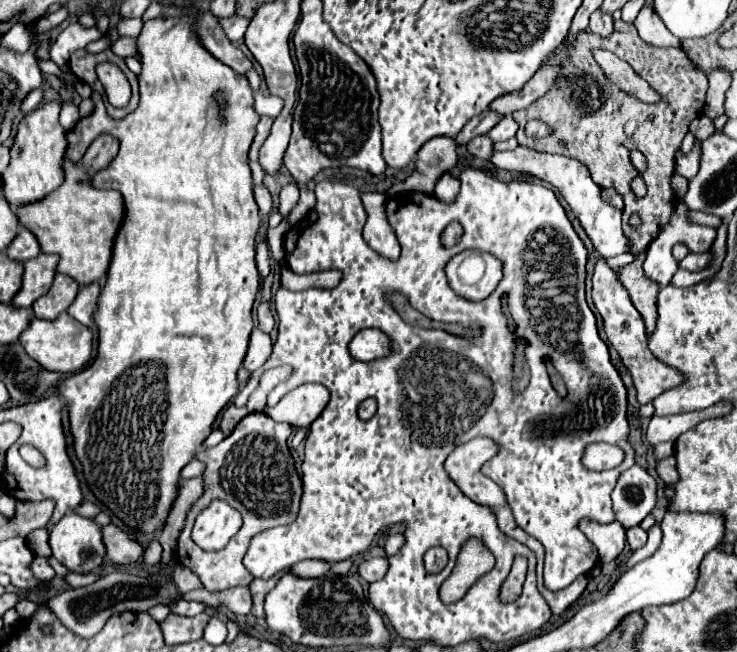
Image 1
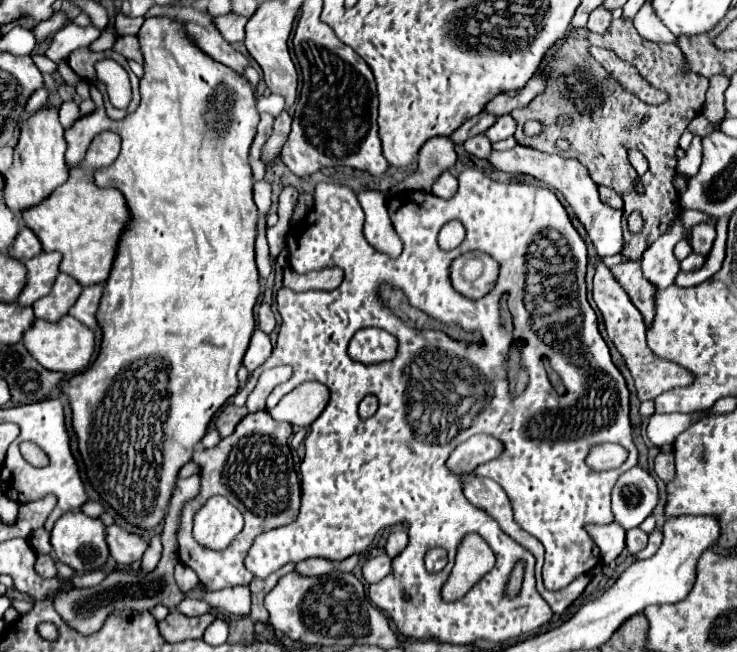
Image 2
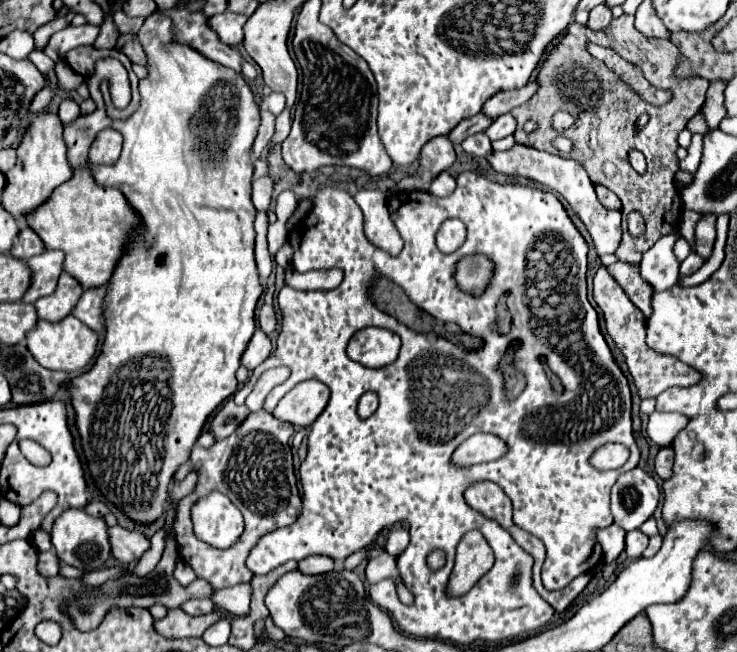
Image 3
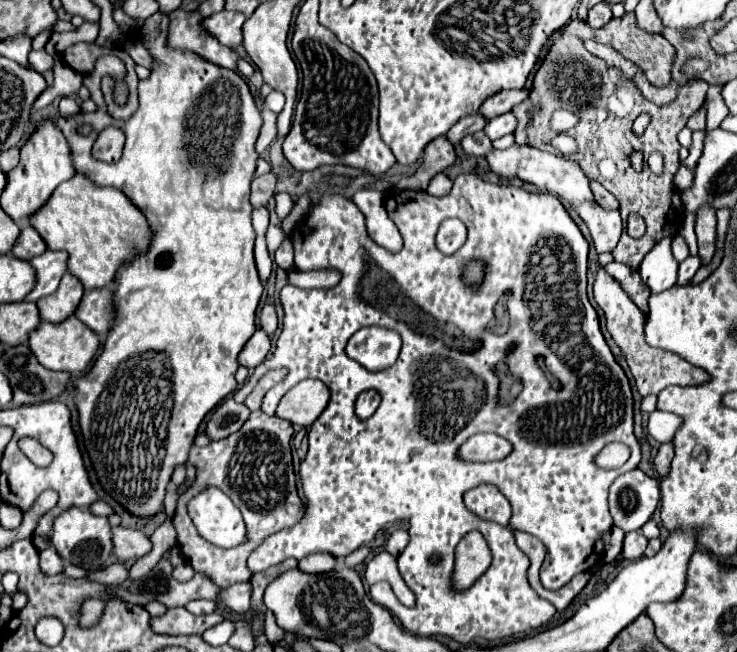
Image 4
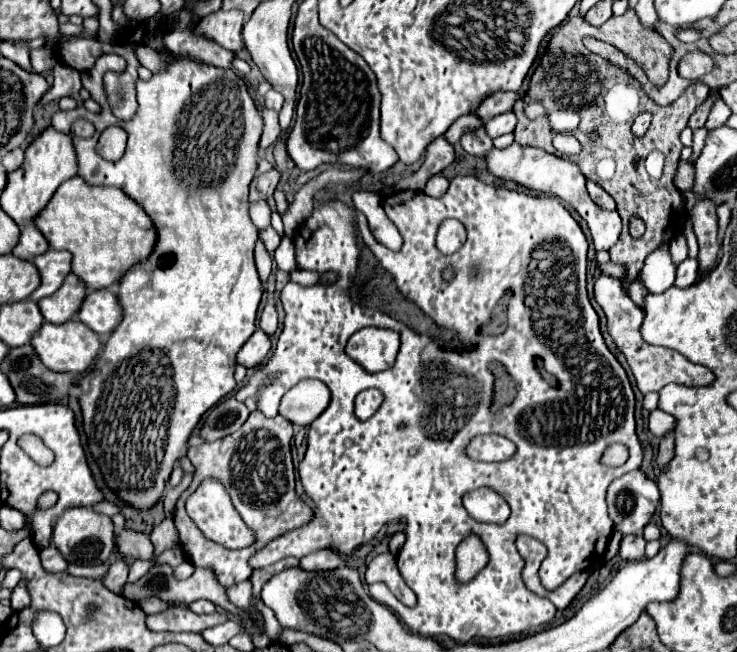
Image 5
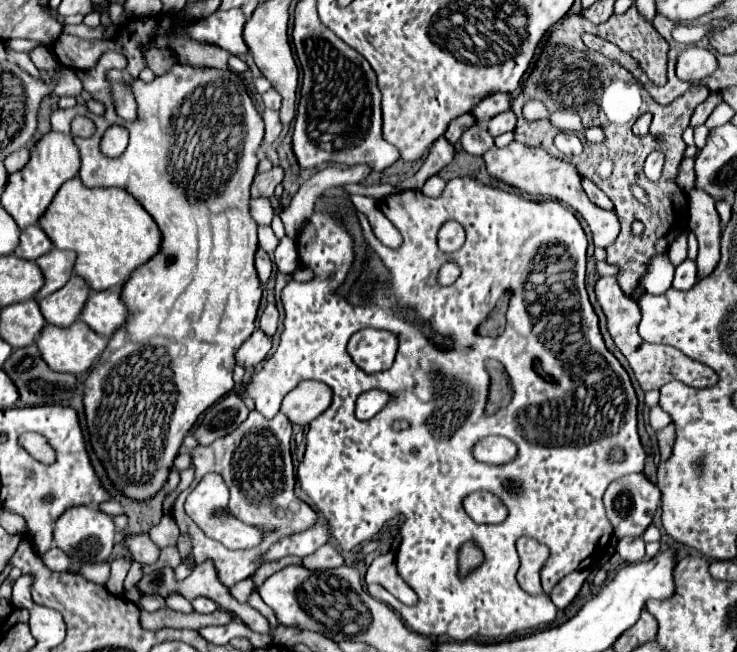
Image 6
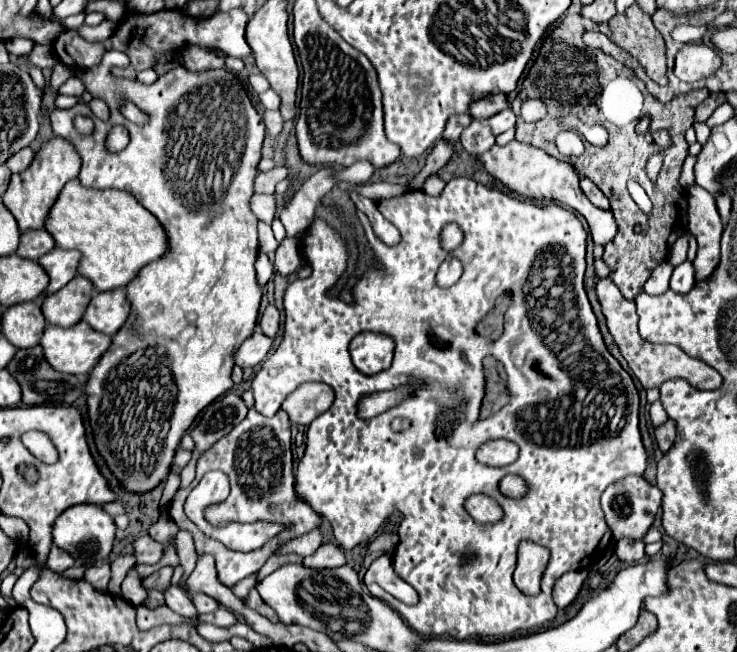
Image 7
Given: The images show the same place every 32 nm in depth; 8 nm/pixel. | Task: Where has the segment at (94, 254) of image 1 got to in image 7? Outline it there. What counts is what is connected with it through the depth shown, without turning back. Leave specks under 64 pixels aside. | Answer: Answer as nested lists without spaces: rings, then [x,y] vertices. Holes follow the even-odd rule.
[[[112,126],[112,130],[106,136],[107,150],[111,153],[118,153],[128,146],[128,132],[124,126]],[[70,180],[64,184],[60,194],[48,212],[48,218],[44,222],[44,230],[48,230],[56,242],[56,246],[64,250],[78,250],[82,254],[80,264],[78,264],[78,274],[88,278],[94,284],[96,292],[112,290],[112,288],[124,288],[134,274],[142,268],[142,264],[148,264],[156,260],[156,256],[164,254],[166,248],[166,236],[164,230],[160,228],[158,220],[136,202],[128,192],[124,190],[94,190],[86,188],[80,184],[80,180]]]

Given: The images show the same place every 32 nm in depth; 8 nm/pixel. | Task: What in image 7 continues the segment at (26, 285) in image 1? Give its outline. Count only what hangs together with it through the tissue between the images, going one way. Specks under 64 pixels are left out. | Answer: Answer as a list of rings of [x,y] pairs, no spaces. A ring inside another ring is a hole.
[[[54,248],[52,252],[44,254],[38,260],[38,264],[48,272],[48,278],[50,278],[46,294],[60,290],[62,286],[66,286],[76,276],[78,260],[80,260],[80,252],[62,250],[62,248]]]

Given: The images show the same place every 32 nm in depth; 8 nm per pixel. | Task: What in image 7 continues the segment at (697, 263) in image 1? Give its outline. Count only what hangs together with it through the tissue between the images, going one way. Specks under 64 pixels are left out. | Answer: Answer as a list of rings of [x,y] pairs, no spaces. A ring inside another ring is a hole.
[[[690,260],[682,262],[680,266],[674,268],[674,274],[672,274],[672,280],[670,280],[670,288],[676,290],[676,292],[690,292],[690,288],[696,284],[696,278],[694,278],[694,264]]]

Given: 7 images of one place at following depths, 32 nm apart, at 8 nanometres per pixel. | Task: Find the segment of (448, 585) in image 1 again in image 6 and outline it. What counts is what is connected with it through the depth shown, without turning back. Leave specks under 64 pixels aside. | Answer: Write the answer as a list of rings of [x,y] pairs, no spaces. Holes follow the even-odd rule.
[[[466,542],[460,552],[458,552],[458,566],[460,566],[460,576],[468,576],[470,572],[476,570],[476,566],[480,566],[484,560],[484,554],[480,550],[478,544],[474,542]]]

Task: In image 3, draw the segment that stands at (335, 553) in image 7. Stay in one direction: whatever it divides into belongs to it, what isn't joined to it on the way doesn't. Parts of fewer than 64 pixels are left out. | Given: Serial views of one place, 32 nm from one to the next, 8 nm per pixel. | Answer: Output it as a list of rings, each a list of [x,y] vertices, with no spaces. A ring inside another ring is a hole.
[[[308,556],[302,562],[298,562],[298,570],[308,576],[326,574],[326,572],[332,572],[332,568],[334,568],[334,562],[328,560],[326,556]]]

